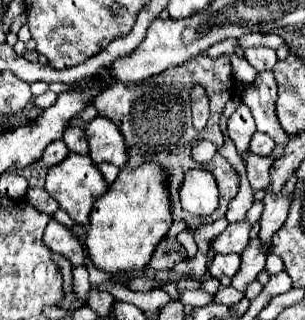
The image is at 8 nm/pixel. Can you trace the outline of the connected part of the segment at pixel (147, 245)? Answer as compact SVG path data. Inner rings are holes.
M145 163L137 169L123 167L107 193L95 201L85 233L85 247L97 269L109 273L113 279L131 277L133 273L147 269L155 247L171 227L169 191L165 181L167 171L157 163Z

